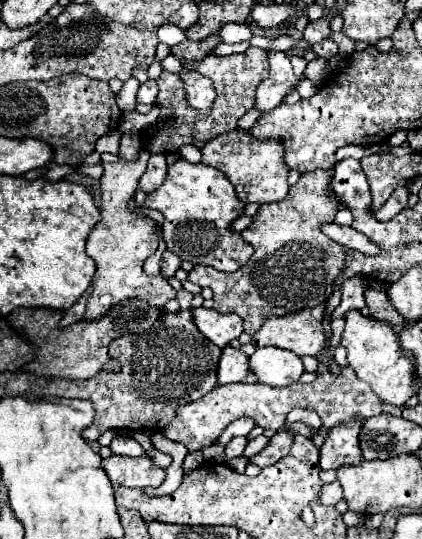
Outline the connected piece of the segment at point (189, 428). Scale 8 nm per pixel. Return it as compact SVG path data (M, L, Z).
M350 278L350 280L344 280L342 282L342 302L340 306L332 312L330 316L330 328L332 328L332 336L328 340L328 344L324 346L324 350L316 356L318 360L318 376L314 382L310 384L292 384L292 386L284 386L284 388L272 388L272 386L266 386L266 384L260 384L260 382L254 382L254 384L226 384L226 386L216 386L212 388L204 398L200 398L198 402L192 402L188 406L180 406L176 418L164 428L164 436L168 436L170 440L176 440L176 442L182 442L190 452L194 450L202 450L210 444L214 444L218 440L218 436L222 434L222 430L246 416L246 418L252 418L258 426L262 428L270 428L270 430L280 430L282 424L284 424L284 418L288 416L288 412L292 408L310 408L310 410L316 410L318 416L322 418L324 422L324 428L330 430L332 426L336 424L344 424L344 422L350 422L350 420L366 420L366 418L372 418L372 416L378 416L382 414L382 400L374 394L374 390L358 380L358 376L354 374L354 370L350 366L340 366L334 362L332 354L336 350L336 346L340 344L340 336L342 336L342 330L344 330L344 316L348 310L352 308L362 308L366 306L364 302L364 282L360 278Z

